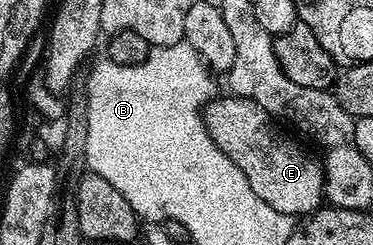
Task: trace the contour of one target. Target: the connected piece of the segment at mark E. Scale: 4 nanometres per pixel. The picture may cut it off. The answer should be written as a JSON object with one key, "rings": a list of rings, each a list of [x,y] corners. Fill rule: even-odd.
{"rings":[[[230,93],[224,95],[224,99],[212,98],[204,106],[203,124],[217,149],[221,149],[221,153],[245,173],[249,189],[253,189],[265,205],[273,205],[273,209],[292,217],[306,217],[324,206],[325,171],[320,160],[318,163],[297,140],[290,139],[273,116],[261,109],[261,105]]]}

